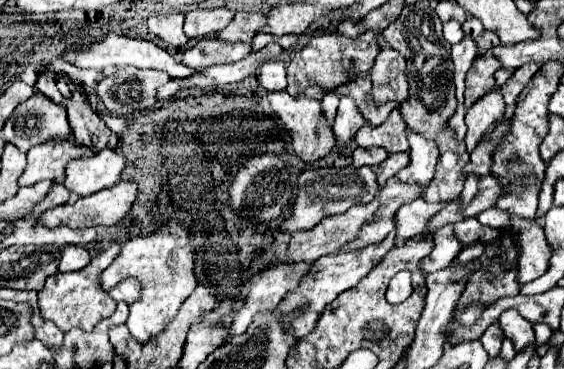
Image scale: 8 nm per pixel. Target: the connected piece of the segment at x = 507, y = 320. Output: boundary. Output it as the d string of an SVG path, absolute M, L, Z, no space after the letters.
M508 309L500 315L498 319L500 329L504 331L506 339L510 339L514 343L516 353L522 351L522 347L528 347L528 343L534 341L534 331L532 331L532 323L526 321L522 315L518 315L518 311Z

